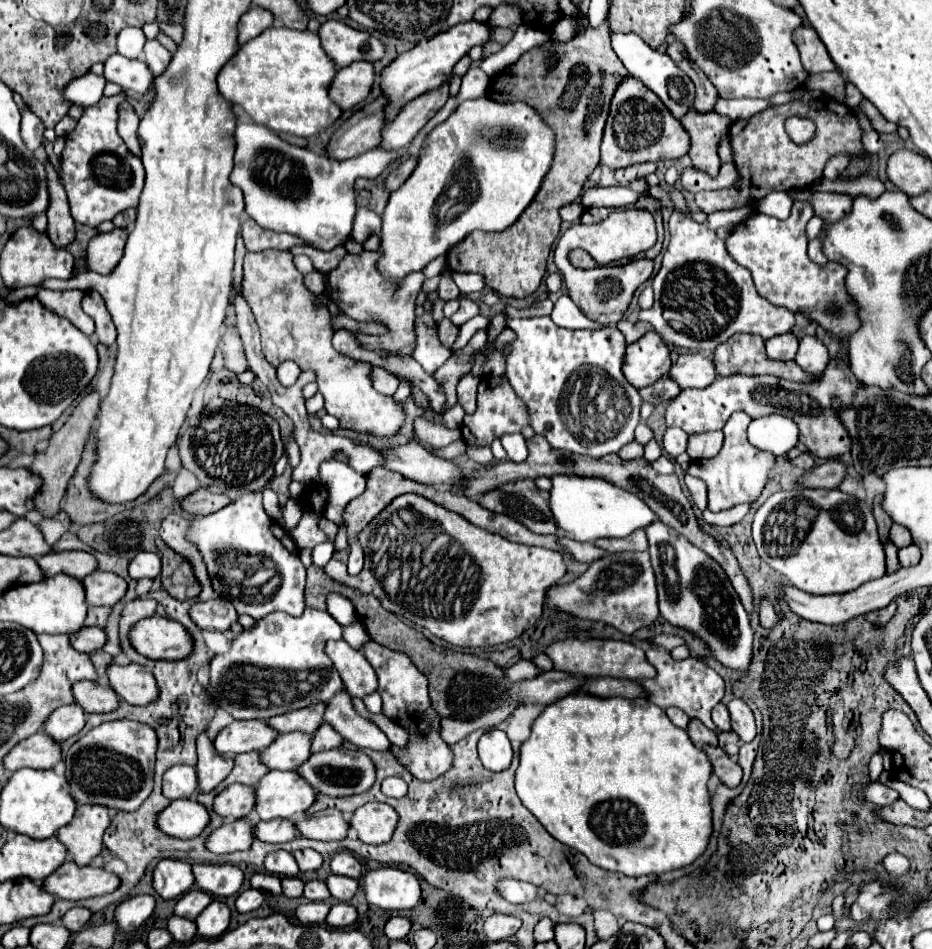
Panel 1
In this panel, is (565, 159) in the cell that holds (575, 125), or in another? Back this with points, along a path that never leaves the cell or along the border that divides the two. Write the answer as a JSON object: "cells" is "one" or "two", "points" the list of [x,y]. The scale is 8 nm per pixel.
{"cells":"one","points":[[571,142]]}

